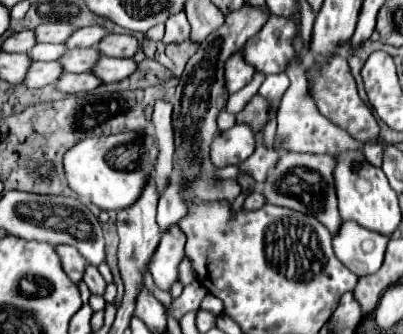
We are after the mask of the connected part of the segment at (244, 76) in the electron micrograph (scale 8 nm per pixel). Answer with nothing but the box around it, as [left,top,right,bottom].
[224,55,254,95]

